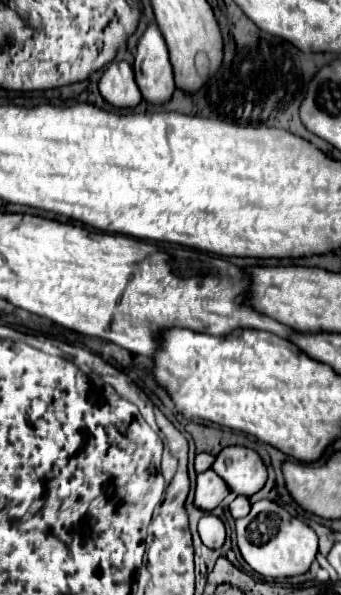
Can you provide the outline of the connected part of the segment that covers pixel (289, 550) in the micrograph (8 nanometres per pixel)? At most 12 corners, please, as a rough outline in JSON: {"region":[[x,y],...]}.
{"region":[[272,500],[236,520],[242,558],[266,578],[308,572],[316,532]]}

